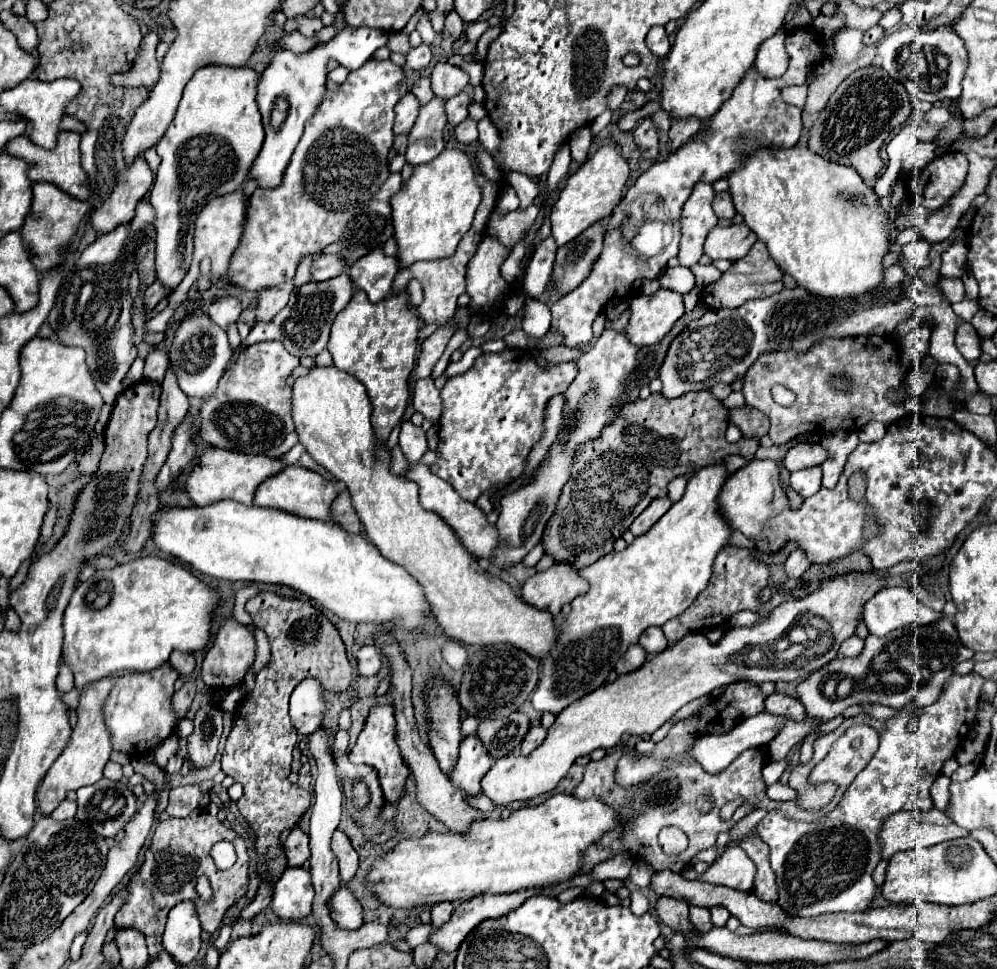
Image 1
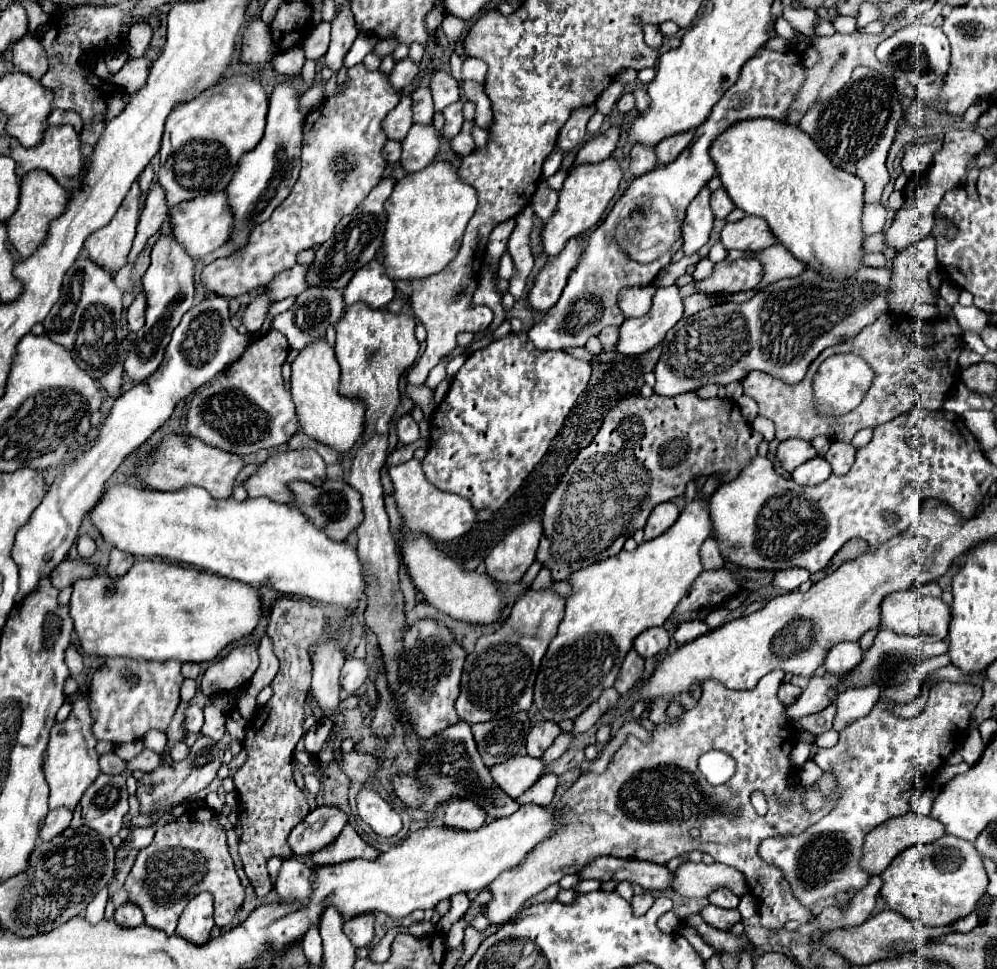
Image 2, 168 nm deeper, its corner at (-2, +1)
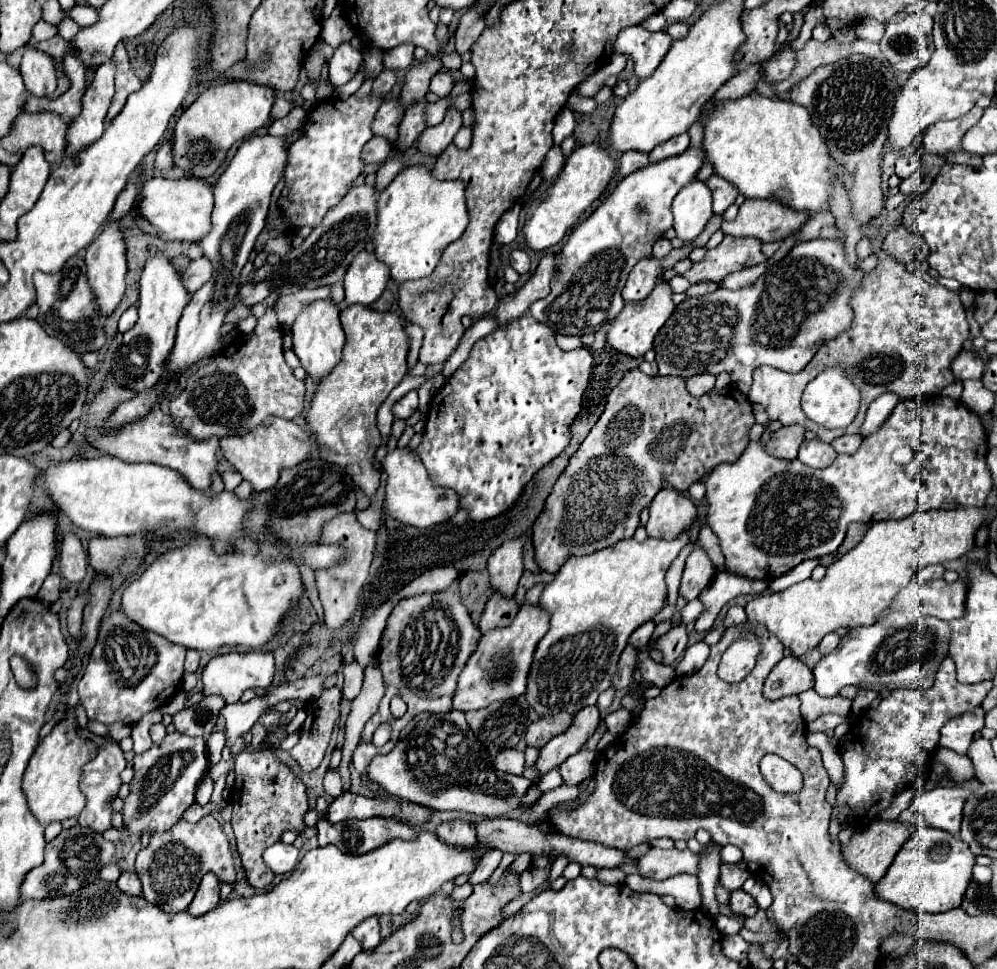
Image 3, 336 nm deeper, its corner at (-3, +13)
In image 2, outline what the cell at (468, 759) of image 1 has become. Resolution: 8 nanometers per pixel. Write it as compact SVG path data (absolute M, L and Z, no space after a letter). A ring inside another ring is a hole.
M467 799L451 801L445 807L445 827L461 829L461 831L475 831L487 823L483 811L475 807L475 803L467 803Z

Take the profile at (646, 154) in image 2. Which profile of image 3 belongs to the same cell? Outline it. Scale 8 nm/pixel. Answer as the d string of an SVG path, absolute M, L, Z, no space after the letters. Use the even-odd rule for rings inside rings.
M626 151L622 155L622 159L620 159L620 175L626 177L626 175L630 175L630 173L634 173L634 171L646 167L646 165L650 165L648 153L642 153L642 151L638 151L638 153L636 151Z

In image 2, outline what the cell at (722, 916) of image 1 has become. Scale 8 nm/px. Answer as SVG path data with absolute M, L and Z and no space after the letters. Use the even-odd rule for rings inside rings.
M721 887L709 895L709 903L723 909L737 909L740 898L727 887Z

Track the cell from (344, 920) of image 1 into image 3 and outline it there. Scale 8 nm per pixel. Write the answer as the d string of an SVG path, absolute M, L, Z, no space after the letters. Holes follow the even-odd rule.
M368 917L366 921L362 921L356 929L352 929L352 935L362 943L364 949L374 949L382 937L380 937L380 925L378 925L378 917Z

